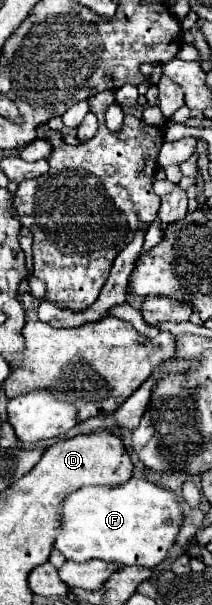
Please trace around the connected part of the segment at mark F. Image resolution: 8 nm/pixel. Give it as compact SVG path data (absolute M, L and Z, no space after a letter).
M132 478L120 486L86 486L70 494L64 502L64 520L60 526L60 534L56 538L54 548L58 548L66 560L86 562L86 560L104 560L104 562L118 562L118 564L138 564L154 570L166 556L168 550L174 546L178 530L182 526L182 508L180 498L172 490L164 490L158 484L152 484L144 478Z

